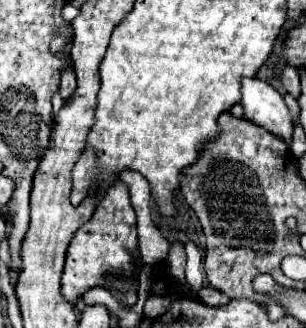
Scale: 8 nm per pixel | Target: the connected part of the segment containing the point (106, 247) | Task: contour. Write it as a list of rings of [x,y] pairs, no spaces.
[[[115,181],[105,189],[105,195],[99,199],[93,217],[77,229],[69,255],[65,261],[65,271],[61,279],[61,291],[67,301],[75,303],[75,299],[95,285],[103,285],[105,273],[123,273],[129,283],[133,277],[133,255],[137,257],[137,219],[131,205],[129,189],[123,181]]]

